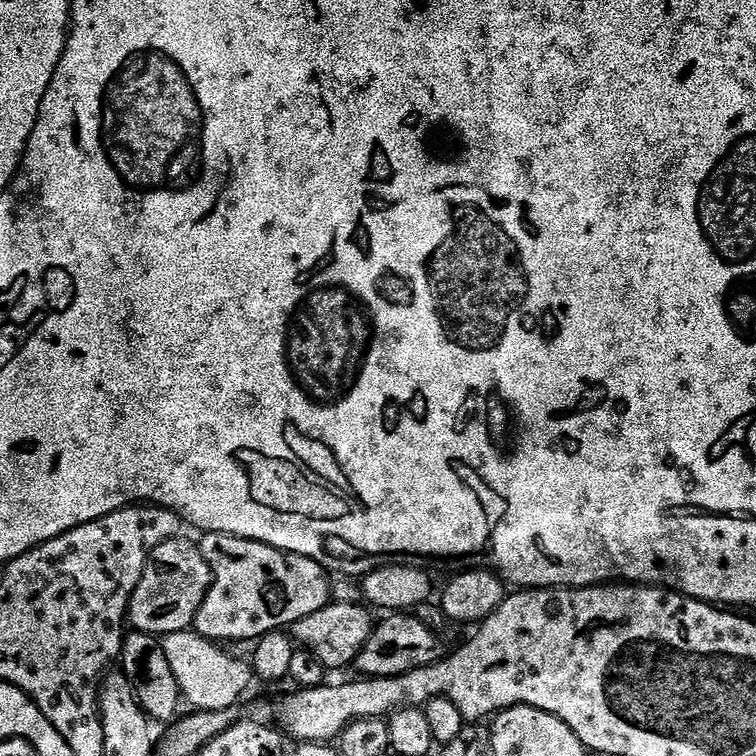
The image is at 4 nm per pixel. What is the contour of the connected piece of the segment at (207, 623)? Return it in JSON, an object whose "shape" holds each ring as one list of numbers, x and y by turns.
{"shape":[[206,532,202,539,198,547,212,571,212,585,196,615,194,630,199,636,213,642,255,642,267,632,297,624,333,599,328,569,310,558,230,534]]}

